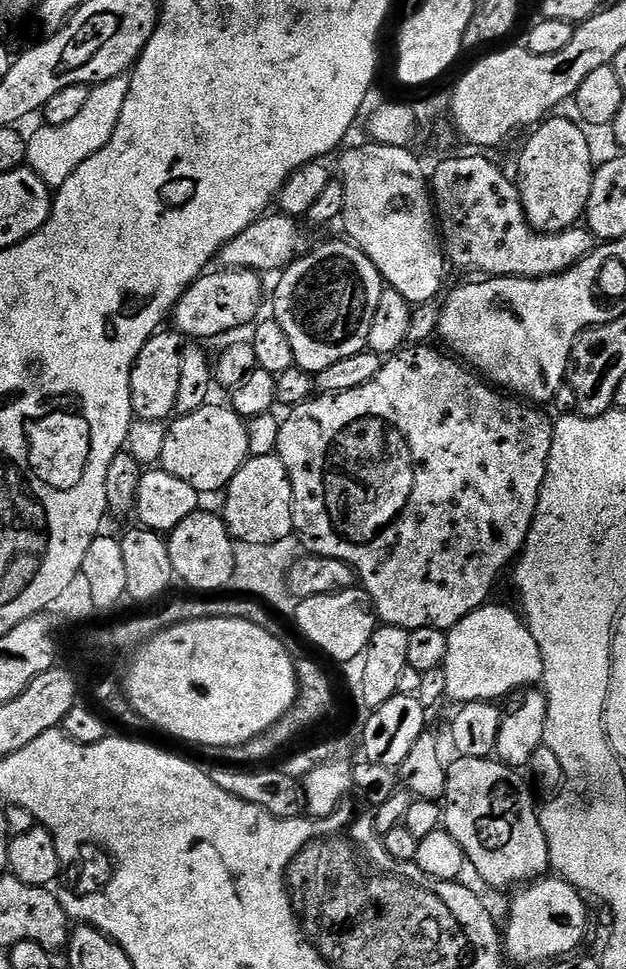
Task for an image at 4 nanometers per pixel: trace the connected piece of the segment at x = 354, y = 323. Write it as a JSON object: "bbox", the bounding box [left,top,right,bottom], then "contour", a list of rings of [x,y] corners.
{"bbox":[271,239,386,374],"contour":[[[347,239],[332,240],[310,252],[279,273],[271,315],[290,338],[295,367],[317,374],[367,349],[370,322],[386,283],[374,262]]]}

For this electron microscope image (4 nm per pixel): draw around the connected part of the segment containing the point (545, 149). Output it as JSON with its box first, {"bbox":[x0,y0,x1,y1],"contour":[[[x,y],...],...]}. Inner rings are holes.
{"bbox":[518,114,594,233],"contour":[[[560,114],[545,119],[531,133],[533,136],[525,142],[524,149],[520,152],[520,180],[518,176],[520,201],[524,207],[528,225],[538,233],[564,232],[567,228],[579,225],[588,206],[594,171],[592,144],[588,141],[587,134],[583,132],[585,129],[575,119],[572,120],[563,120]]]}

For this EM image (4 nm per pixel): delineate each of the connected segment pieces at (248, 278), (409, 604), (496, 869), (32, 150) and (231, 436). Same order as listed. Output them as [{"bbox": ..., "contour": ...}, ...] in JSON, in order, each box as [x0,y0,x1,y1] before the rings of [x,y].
[{"bbox":[170,270,264,342],"contour":[[[219,270],[220,272],[205,271],[191,286],[184,291],[182,298],[172,309],[170,317],[175,331],[185,338],[196,342],[207,342],[215,336],[224,336],[235,328],[244,328],[248,323],[261,315],[260,303],[264,300],[264,284],[261,273],[246,270]]]},{"bbox":[275,347,554,630],"contour":[[[405,347],[399,354],[383,361],[380,372],[372,381],[358,386],[357,389],[346,390],[336,395],[317,395],[306,403],[299,404],[297,408],[291,409],[285,415],[288,417],[283,417],[275,451],[275,455],[279,456],[290,474],[292,527],[295,535],[297,537],[300,535],[301,542],[308,547],[305,549],[311,555],[334,558],[348,565],[356,573],[368,597],[372,599],[377,617],[385,625],[409,630],[453,628],[458,622],[467,620],[474,609],[483,608],[489,603],[491,596],[488,595],[491,594],[496,579],[503,574],[504,567],[508,563],[509,567],[519,557],[528,537],[540,491],[546,478],[554,427],[553,421],[551,419],[548,421],[548,416],[544,413],[547,411],[501,394],[451,355],[443,356],[430,347]]]},{"bbox":[442,756,549,888],"contour":[[[465,756],[453,759],[453,764],[447,765],[448,788],[444,792],[442,804],[442,828],[449,832],[462,846],[465,861],[489,884],[492,888],[512,888],[523,885],[525,882],[535,882],[549,871],[546,834],[542,830],[540,812],[533,789],[524,785],[519,771],[513,770],[499,759],[466,758]]]},{"bbox":[27,75,130,190],"contour":[[[127,75],[110,78],[110,82],[91,85],[86,107],[72,121],[63,126],[44,124],[33,136],[27,137],[27,167],[38,174],[38,178],[42,178],[48,188],[55,190],[63,186],[66,178],[70,178],[70,174],[74,174],[74,170],[78,170],[82,162],[94,158],[94,154],[98,154],[98,150],[102,150],[102,146],[110,142],[118,126],[118,118],[122,118],[122,106],[126,106],[126,94],[129,90],[130,79]]]},{"bbox":[159,402,249,492],"contour":[[[209,402],[189,416],[177,415],[167,425],[159,467],[174,474],[174,478],[182,478],[182,482],[190,482],[196,492],[218,491],[227,489],[249,455],[245,417],[239,416],[231,406],[223,408]]]}]

